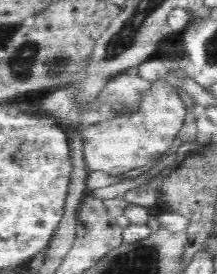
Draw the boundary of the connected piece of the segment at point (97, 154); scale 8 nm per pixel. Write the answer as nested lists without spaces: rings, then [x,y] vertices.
[[[161,79],[153,81],[151,89],[141,95],[139,105],[141,109],[135,111],[133,117],[124,115],[82,129],[83,159],[90,171],[127,177],[141,171],[145,165],[151,165],[169,149],[186,118],[187,109],[183,100],[179,98],[171,83]]]

